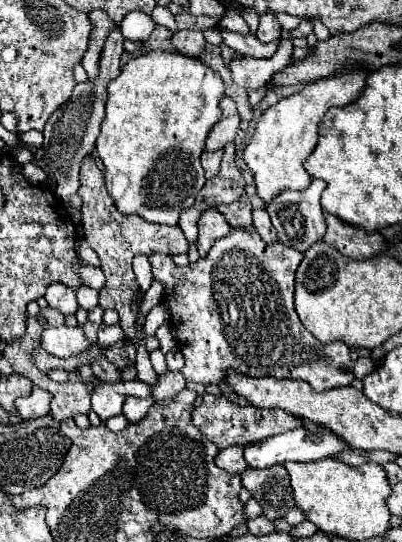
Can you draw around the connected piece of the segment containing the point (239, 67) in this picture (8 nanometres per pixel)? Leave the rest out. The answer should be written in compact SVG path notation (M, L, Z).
M281 39L277 53L269 59L235 59L231 61L229 69L233 73L233 81L245 89L259 89L269 83L273 73L281 71L293 53L293 43L289 39Z

